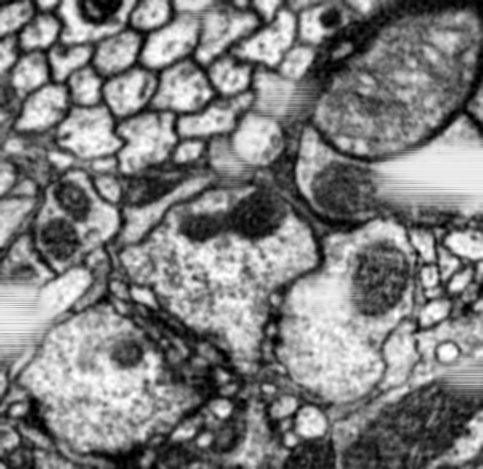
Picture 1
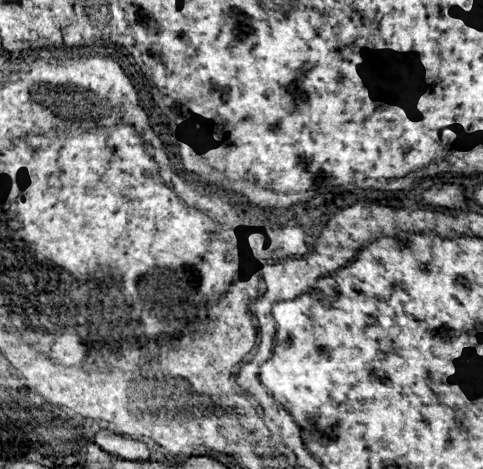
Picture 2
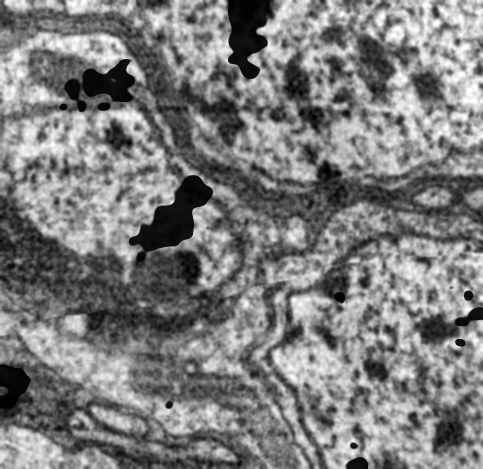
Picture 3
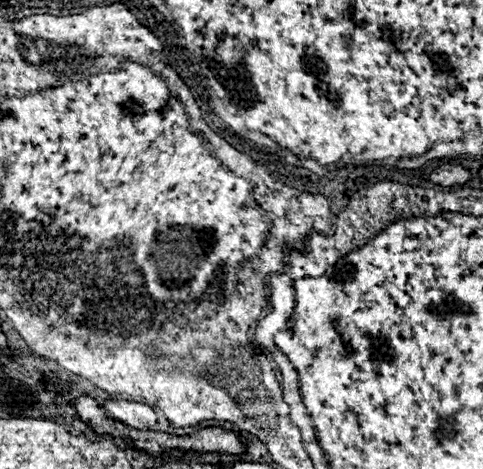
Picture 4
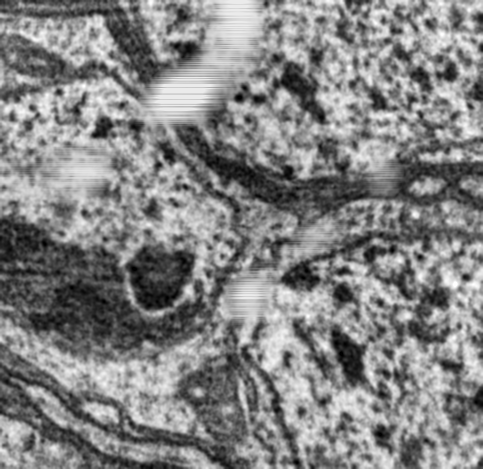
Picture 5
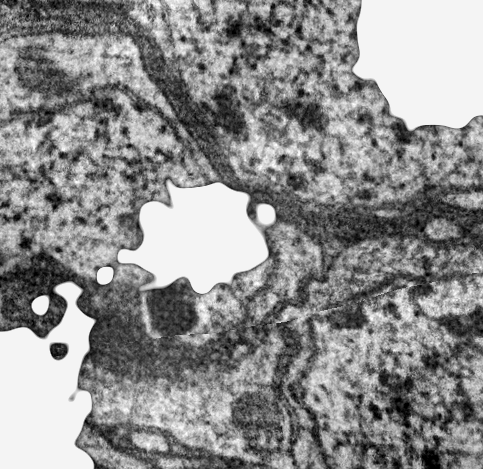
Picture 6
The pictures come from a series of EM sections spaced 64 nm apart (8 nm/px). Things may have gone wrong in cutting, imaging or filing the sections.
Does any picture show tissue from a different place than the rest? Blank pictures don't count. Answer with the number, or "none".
1

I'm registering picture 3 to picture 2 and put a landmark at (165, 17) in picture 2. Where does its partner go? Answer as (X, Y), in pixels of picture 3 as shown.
(177, 2)

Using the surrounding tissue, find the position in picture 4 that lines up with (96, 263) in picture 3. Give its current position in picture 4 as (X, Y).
(113, 242)

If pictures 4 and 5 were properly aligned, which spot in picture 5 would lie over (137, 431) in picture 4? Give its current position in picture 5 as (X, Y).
(99, 429)

